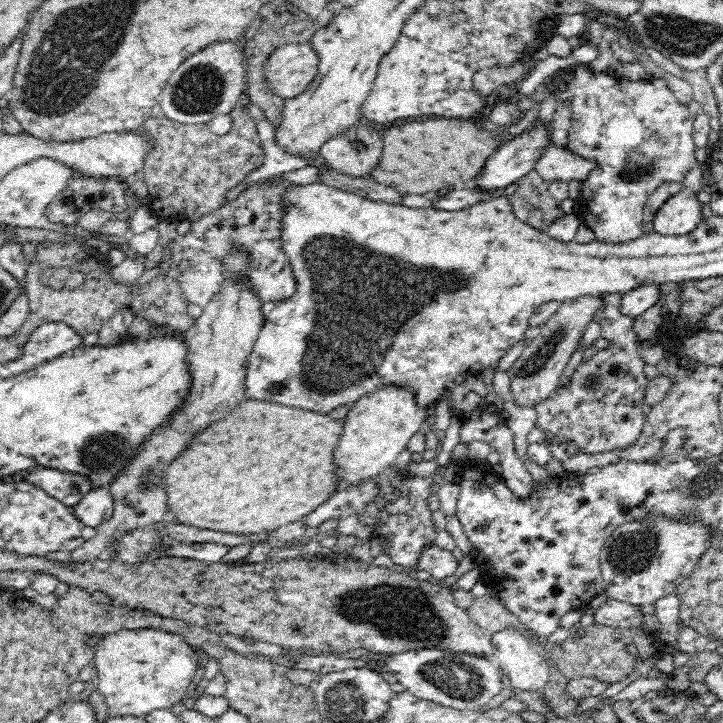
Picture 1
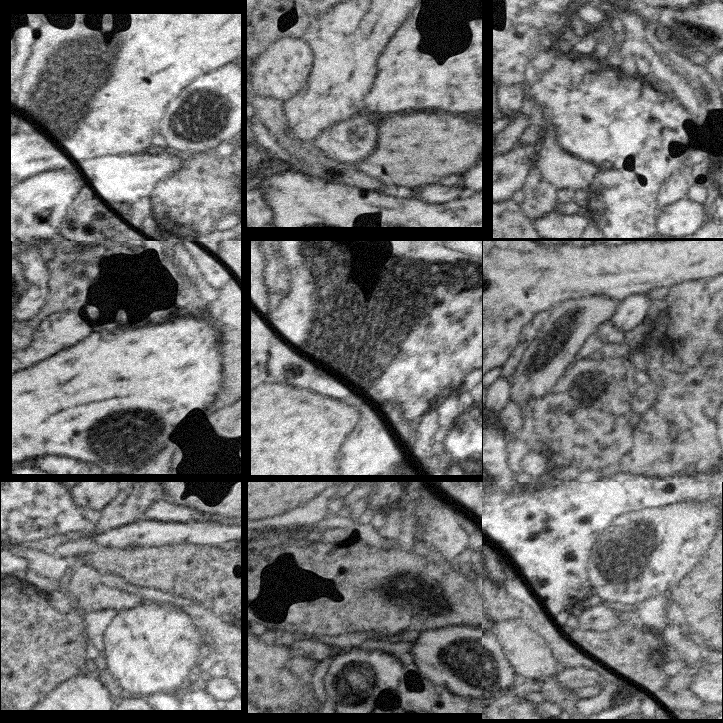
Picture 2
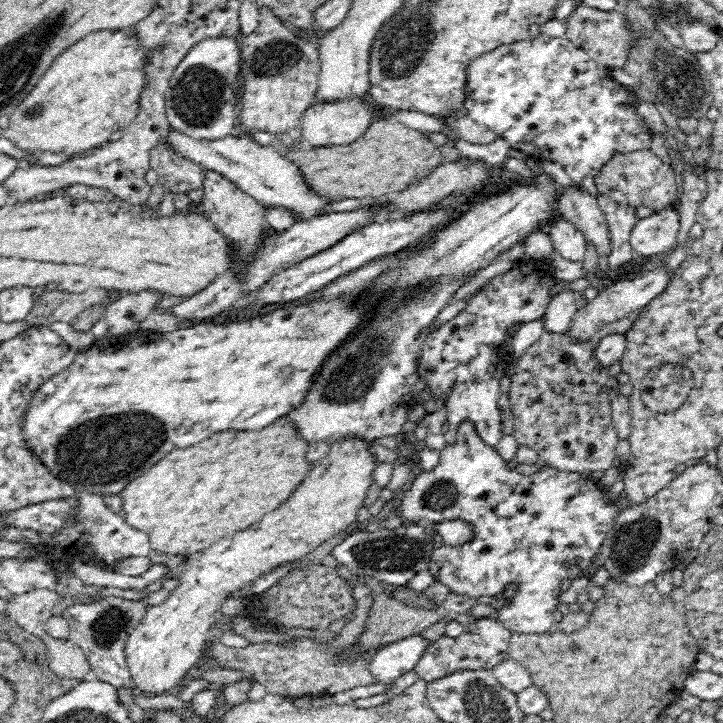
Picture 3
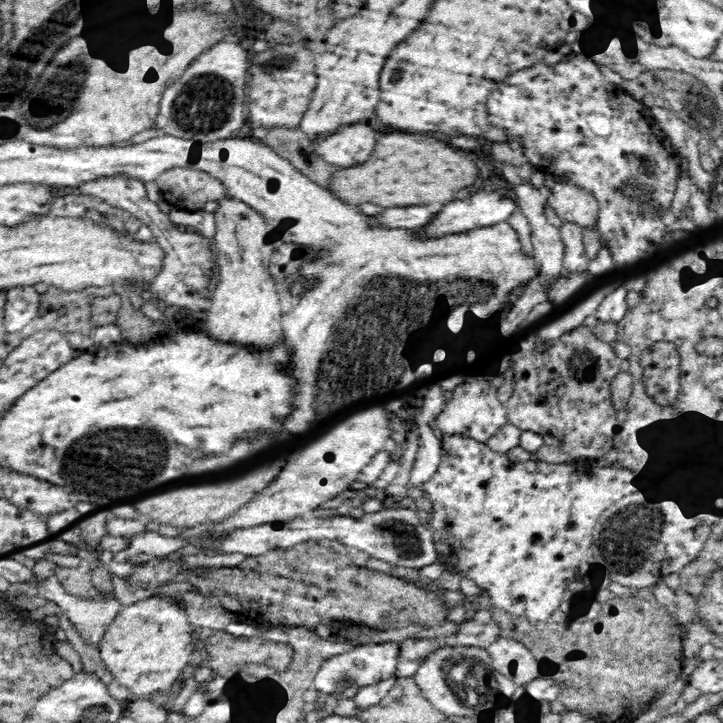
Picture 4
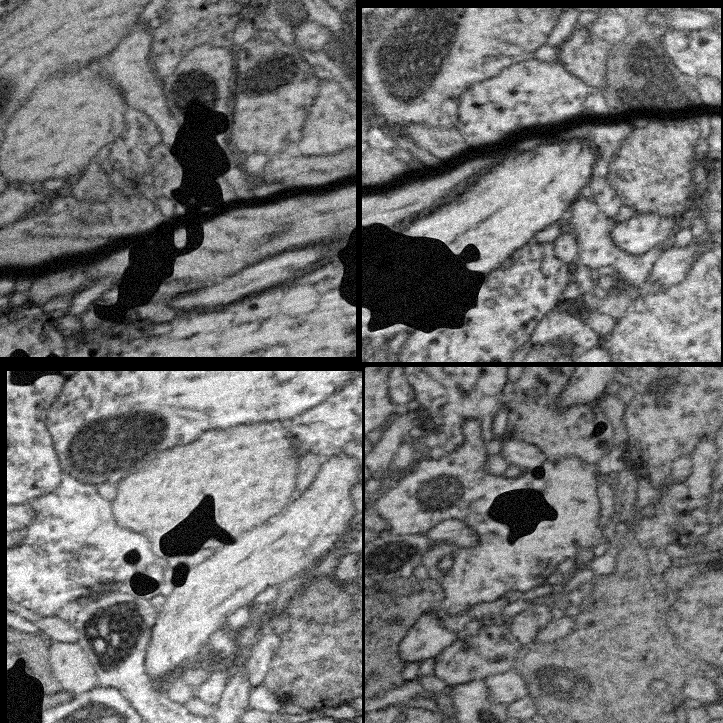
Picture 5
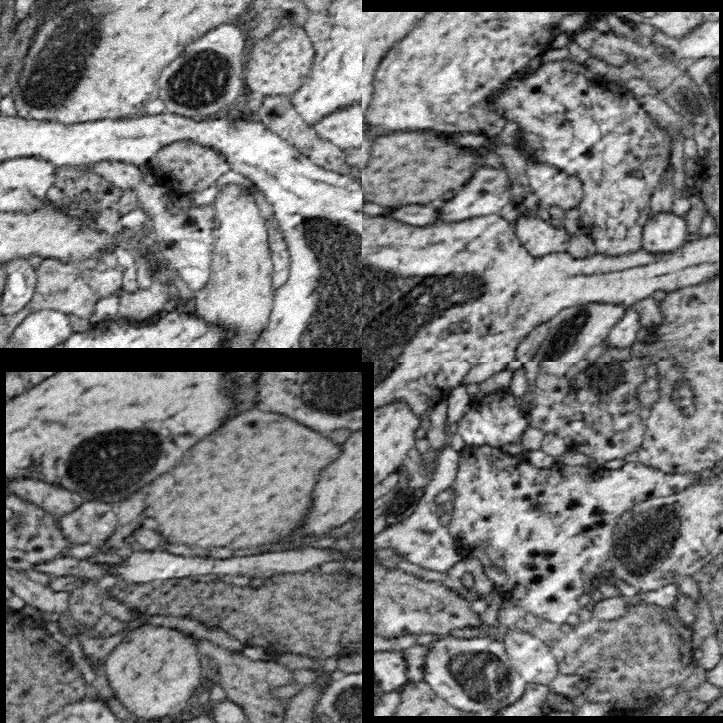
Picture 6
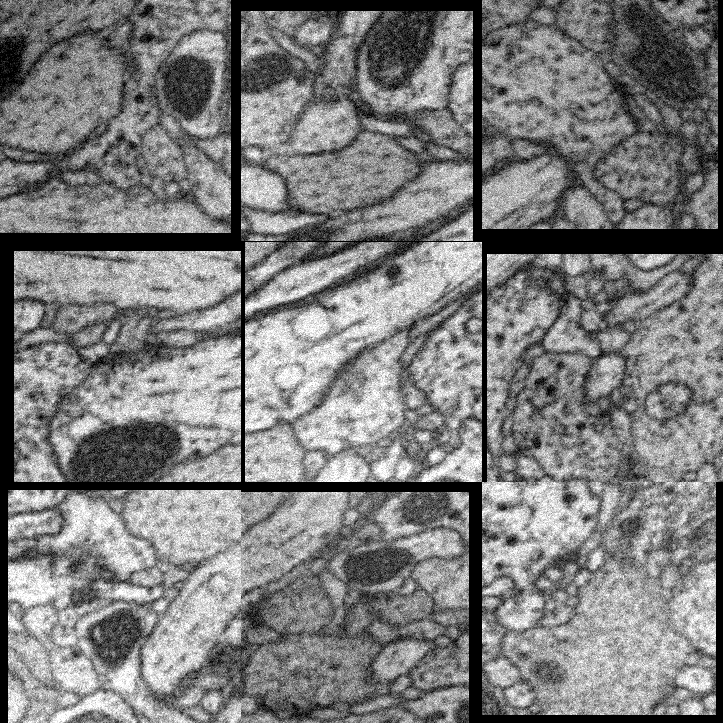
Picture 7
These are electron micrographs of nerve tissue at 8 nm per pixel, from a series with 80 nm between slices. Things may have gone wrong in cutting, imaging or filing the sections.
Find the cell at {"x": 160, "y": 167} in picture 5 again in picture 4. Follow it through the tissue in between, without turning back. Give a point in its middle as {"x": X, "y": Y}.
{"x": 183, "y": 188}

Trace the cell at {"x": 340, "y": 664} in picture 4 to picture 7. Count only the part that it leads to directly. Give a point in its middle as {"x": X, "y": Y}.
{"x": 399, "y": 658}

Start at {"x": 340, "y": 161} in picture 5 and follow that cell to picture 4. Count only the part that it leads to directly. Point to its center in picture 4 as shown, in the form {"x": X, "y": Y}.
{"x": 406, "y": 171}

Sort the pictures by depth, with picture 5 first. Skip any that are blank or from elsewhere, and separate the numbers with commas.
5, 7, 3, 4, 6, 2, 1

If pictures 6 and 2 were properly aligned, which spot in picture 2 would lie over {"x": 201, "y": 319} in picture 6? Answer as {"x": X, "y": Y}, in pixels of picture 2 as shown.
{"x": 220, "y": 317}

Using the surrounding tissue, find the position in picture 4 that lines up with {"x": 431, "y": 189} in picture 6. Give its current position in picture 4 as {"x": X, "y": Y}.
{"x": 441, "y": 190}

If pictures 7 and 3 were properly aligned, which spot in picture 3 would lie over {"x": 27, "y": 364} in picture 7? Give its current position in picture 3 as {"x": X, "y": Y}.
{"x": 14, "y": 354}

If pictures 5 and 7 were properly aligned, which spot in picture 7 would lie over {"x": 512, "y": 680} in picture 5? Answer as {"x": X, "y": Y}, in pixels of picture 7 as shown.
{"x": 502, "y": 671}

